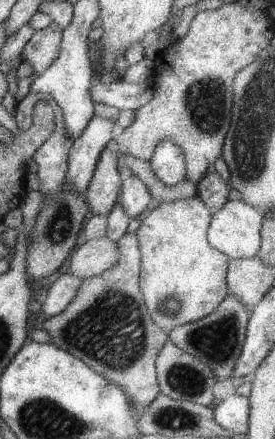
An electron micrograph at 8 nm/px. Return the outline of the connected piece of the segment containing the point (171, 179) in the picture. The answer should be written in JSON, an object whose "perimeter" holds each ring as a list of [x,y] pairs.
{"perimeter":[[[163,139],[157,143],[148,163],[153,175],[159,179],[159,183],[163,183],[167,187],[171,187],[185,178],[183,153],[169,139]]]}

